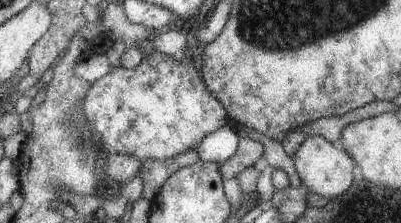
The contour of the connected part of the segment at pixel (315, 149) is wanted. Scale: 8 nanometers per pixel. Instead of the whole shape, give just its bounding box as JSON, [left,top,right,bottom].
[291,135,354,198]

